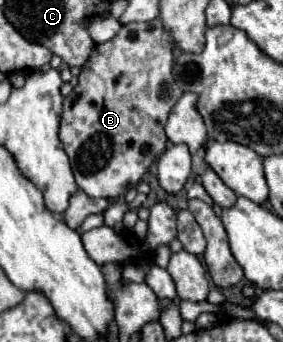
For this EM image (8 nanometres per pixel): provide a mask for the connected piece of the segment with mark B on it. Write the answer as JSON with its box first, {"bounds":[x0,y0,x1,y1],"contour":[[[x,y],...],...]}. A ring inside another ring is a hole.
{"bounds":[59,18,183,200],"contour":[[[159,18],[143,24],[125,24],[113,40],[95,46],[89,60],[83,64],[79,84],[63,100],[59,140],[63,142],[63,148],[71,160],[77,186],[91,198],[113,200],[123,196],[129,188],[139,184],[153,160],[165,150],[167,136],[163,126],[171,108],[183,94],[179,84],[175,84],[171,68],[173,42]]]}

